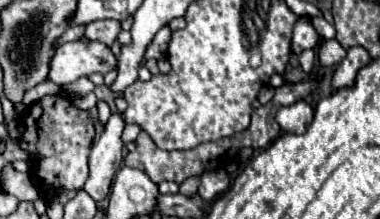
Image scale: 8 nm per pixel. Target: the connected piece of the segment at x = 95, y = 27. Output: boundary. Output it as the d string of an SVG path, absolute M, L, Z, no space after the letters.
M92 21L86 25L86 31L80 39L82 41L102 41L110 47L116 41L120 31L122 31L120 21Z

